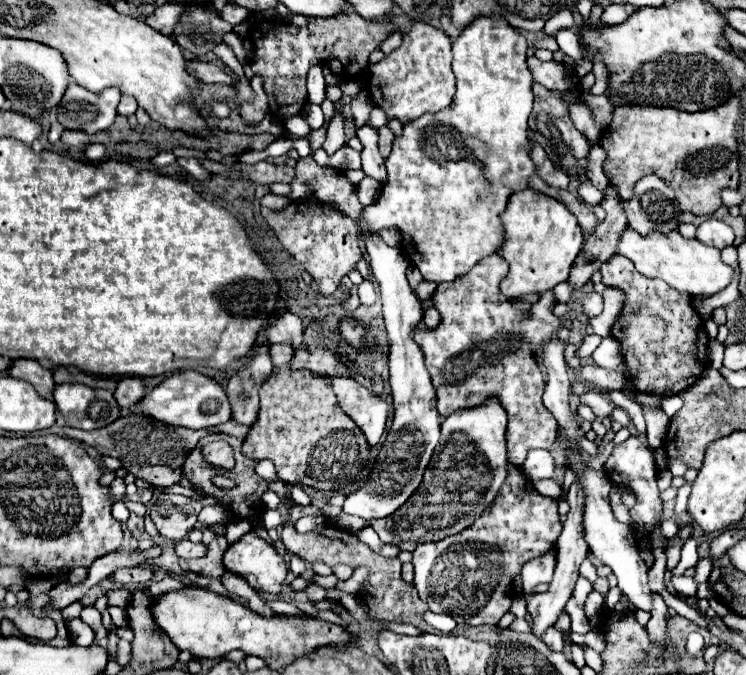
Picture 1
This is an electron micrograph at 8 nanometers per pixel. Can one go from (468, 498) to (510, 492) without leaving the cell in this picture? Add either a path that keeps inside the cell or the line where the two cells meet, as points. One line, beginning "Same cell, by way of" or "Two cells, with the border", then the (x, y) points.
Two cells, with the border (455, 536), (468, 528), (492, 504), (508, 475), (507, 465), (509, 465)

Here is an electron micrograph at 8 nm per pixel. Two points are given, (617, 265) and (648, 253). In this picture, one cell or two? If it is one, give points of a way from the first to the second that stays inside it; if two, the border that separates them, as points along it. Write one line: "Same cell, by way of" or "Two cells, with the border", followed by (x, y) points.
Two cells, with the border (615, 255), (622, 255), (632, 260), (640, 274), (648, 278), (663, 280), (678, 292), (683, 292), (693, 297)

